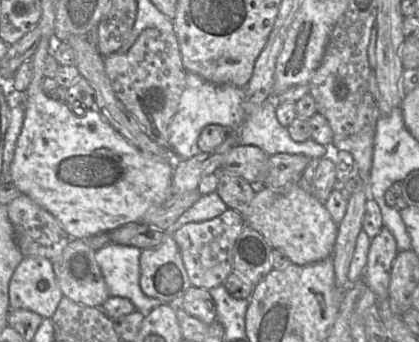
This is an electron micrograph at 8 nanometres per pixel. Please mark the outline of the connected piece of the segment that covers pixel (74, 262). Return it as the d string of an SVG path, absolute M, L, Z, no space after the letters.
M70 238L62 253L51 261L64 296L84 306L102 308L111 295L96 261L95 253L96 251L91 249L85 240Z

